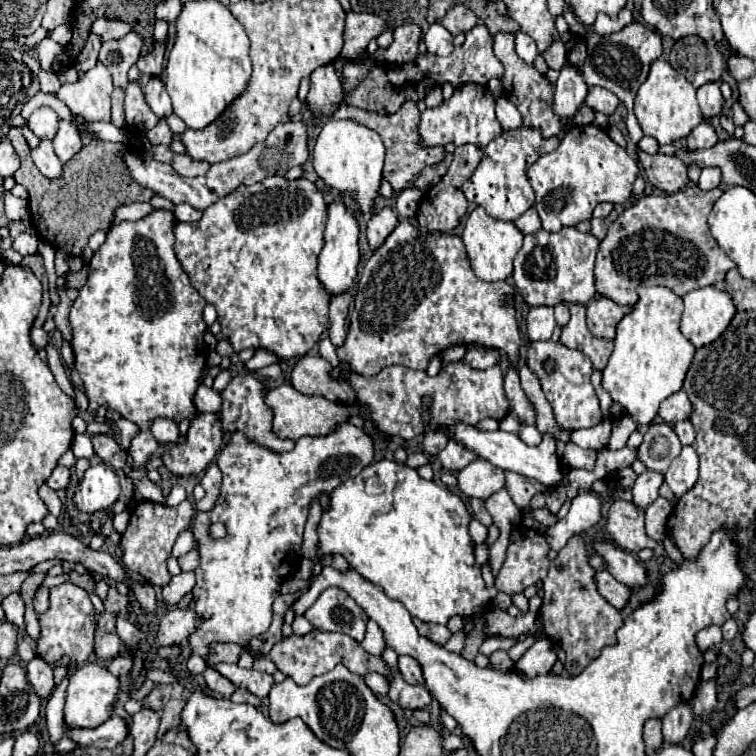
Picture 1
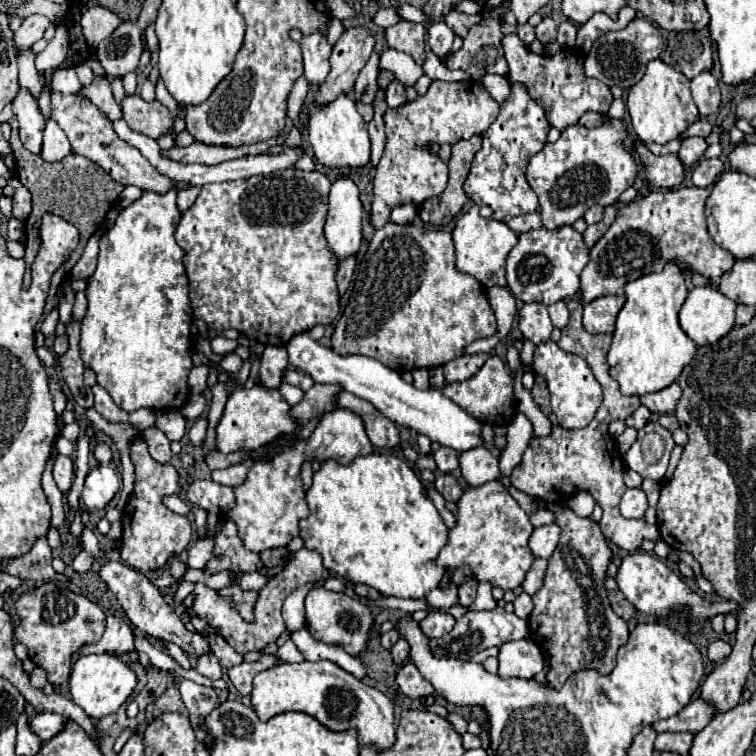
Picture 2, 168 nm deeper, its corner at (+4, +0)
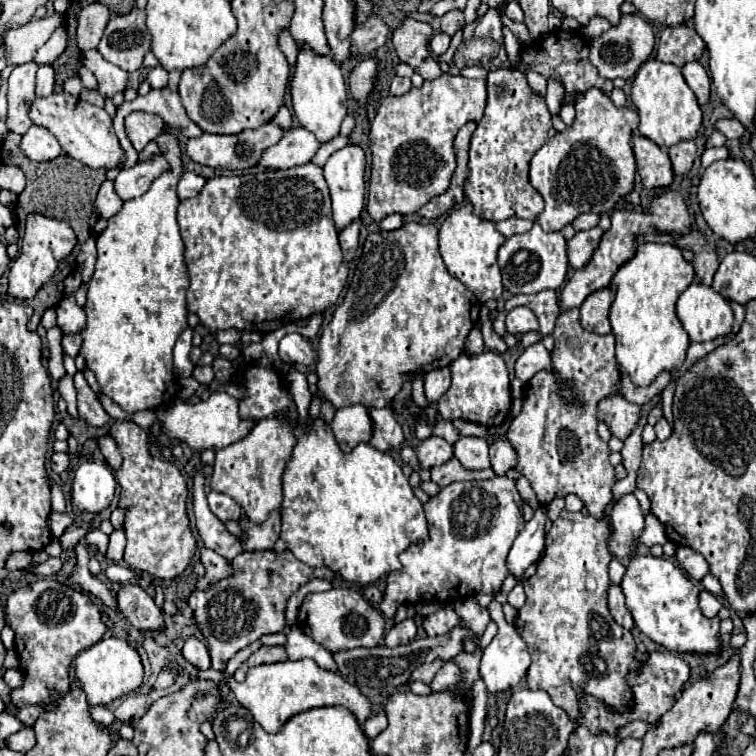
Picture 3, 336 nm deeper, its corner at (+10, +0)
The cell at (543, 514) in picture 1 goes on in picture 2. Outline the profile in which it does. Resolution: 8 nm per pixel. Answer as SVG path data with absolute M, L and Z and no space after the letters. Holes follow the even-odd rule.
M548 505L560 525L560 543L548 559L542 589L532 597L534 609L528 619L530 639L548 655L548 685L560 689L580 669L596 669L608 675L616 663L616 651L628 639L628 625L618 617L606 597L604 577L610 563L610 547L592 519L578 517L572 509Z

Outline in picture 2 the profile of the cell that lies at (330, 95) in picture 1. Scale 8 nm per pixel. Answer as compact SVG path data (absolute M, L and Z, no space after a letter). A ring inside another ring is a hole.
M310 35L310 37L302 37L302 53L304 53L304 77L308 79L308 83L312 85L322 85L328 71L330 71L330 51L332 47L328 45L324 35Z

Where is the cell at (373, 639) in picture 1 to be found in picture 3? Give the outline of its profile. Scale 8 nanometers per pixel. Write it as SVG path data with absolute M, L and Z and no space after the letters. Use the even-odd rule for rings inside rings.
M494 475L492 479L484 481L460 481L442 487L438 495L432 495L424 503L424 515L428 521L428 539L420 543L412 543L408 551L400 553L402 569L398 573L388 575L386 589L382 593L382 601L378 609L384 617L392 619L396 607L400 603L424 603L424 601L438 601L438 603L456 603L466 597L474 597L478 593L498 593L502 581L508 577L506 557L516 539L516 535L524 529L522 517L522 497L516 489L516 479L506 475Z

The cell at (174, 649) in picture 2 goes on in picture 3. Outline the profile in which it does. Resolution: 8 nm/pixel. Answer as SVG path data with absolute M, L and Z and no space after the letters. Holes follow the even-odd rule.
M312 659L280 661L280 663L250 667L242 683L238 683L232 675L224 675L224 671L214 671L214 669L199 671L197 677L216 682L225 681L230 691L240 701L240 705L252 713L252 717L262 725L266 733L280 731L280 725L284 725L288 719L292 719L302 711L326 705L344 705L354 713L354 717L360 723L364 723L370 717L370 701L360 693L360 689L350 685L338 673L318 667Z

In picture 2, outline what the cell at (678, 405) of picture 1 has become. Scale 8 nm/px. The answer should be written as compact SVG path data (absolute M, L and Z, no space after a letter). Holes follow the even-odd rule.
M672 383L670 387L662 389L662 391L656 391L656 393L648 393L648 395L642 395L640 401L644 407L648 407L654 415L666 415L666 413L674 413L676 411L676 405L682 397L682 389L678 383Z

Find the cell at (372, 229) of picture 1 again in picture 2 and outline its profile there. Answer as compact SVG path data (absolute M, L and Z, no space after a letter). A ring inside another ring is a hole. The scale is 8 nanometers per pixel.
M474 79L458 83L432 81L426 95L386 113L386 149L374 175L374 199L370 215L374 229L382 229L390 221L390 211L396 205L405 202L420 205L444 191L448 183L448 166L442 160L434 160L434 155L424 149L426 143L442 145L470 139L472 135L484 135L494 123L500 105L478 83L480 81Z

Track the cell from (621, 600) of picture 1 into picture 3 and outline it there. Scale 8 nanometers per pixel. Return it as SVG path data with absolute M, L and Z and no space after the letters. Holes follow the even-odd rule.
M610 585L610 589L608 589L608 607L610 607L610 613L616 619L616 623L620 623L624 629L634 627L634 619L632 619L630 611L624 605L624 593L622 593L620 585Z

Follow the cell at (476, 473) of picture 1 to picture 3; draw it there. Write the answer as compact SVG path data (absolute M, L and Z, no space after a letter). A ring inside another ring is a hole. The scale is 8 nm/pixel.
M460 437L454 447L456 447L454 457L460 459L460 463L466 469L486 469L486 467L490 467L488 441L486 439L482 439L482 437Z

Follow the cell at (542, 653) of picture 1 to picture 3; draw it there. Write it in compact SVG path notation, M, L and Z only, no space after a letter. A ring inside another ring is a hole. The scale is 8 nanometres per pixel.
M496 599L490 601L488 613L490 613L491 619L494 619L498 623L498 633L492 639L492 643L484 649L484 655L482 655L482 661L480 661L480 677L486 683L486 689L490 693L496 693L496 691L512 689L512 687L516 687L520 683L520 679L526 675L526 671L530 667L530 653L528 653L526 643L518 635L516 627L510 625L510 623L506 623L504 613L502 613L502 605Z

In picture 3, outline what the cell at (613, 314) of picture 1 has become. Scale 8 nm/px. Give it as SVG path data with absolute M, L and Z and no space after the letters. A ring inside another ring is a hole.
M604 287L586 297L586 301L580 305L580 323L584 329L594 331L594 333L610 333L610 321L608 321L608 311L614 301L614 287Z

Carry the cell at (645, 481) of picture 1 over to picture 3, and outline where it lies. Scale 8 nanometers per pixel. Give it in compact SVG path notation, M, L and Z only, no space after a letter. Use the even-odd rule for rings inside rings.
M624 495L610 515L610 541L608 549L612 557L630 557L638 545L638 537L644 531L644 515L634 495Z

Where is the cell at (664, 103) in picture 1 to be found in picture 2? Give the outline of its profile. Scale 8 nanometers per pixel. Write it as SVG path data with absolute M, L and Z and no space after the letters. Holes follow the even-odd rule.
M660 59L648 63L644 77L630 89L626 107L638 139L646 143L654 141L664 145L676 139L688 125L692 125L698 119L698 109L690 93L690 81L670 65L662 63Z

